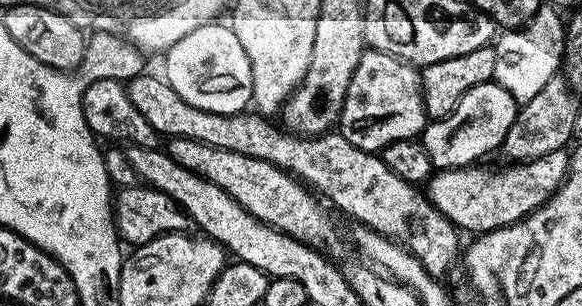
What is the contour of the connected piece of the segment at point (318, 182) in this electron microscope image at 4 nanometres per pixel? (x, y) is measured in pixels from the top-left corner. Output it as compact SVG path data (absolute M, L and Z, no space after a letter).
M149 73L132 75L128 79L127 89L131 104L135 104L136 110L147 119L147 124L151 124L158 136L199 140L208 146L262 158L275 164L318 195L326 194L362 227L386 235L405 247L420 260L432 278L444 279L449 266L456 262L458 265L457 227L432 206L422 191L421 194L417 191L420 189L414 183L395 176L395 172L391 172L391 168L387 168L376 153L355 148L355 144L351 144L351 140L344 138L340 132L304 137L278 125L272 126L268 117L256 112L216 114L200 110L187 104L187 100L183 100L183 96L179 96L179 92L175 92L164 77L157 75L156 78Z

